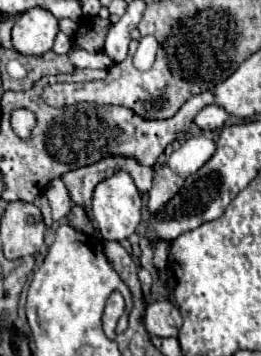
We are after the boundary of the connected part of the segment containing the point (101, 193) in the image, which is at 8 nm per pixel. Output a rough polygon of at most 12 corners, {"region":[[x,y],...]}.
{"region":[[127,171],[93,191],[103,239],[123,241],[141,221],[143,199]]}

